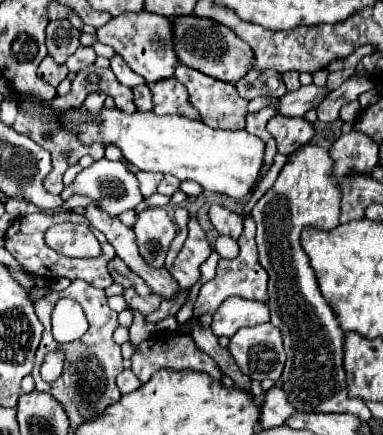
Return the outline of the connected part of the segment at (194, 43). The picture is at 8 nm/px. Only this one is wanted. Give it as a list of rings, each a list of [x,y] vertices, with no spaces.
[[[194,15],[174,17],[172,21],[174,43],[178,49],[180,63],[228,83],[236,83],[238,79],[242,79],[242,75],[250,71],[250,47],[232,29],[222,29],[222,25],[214,25],[214,21],[200,19]]]

